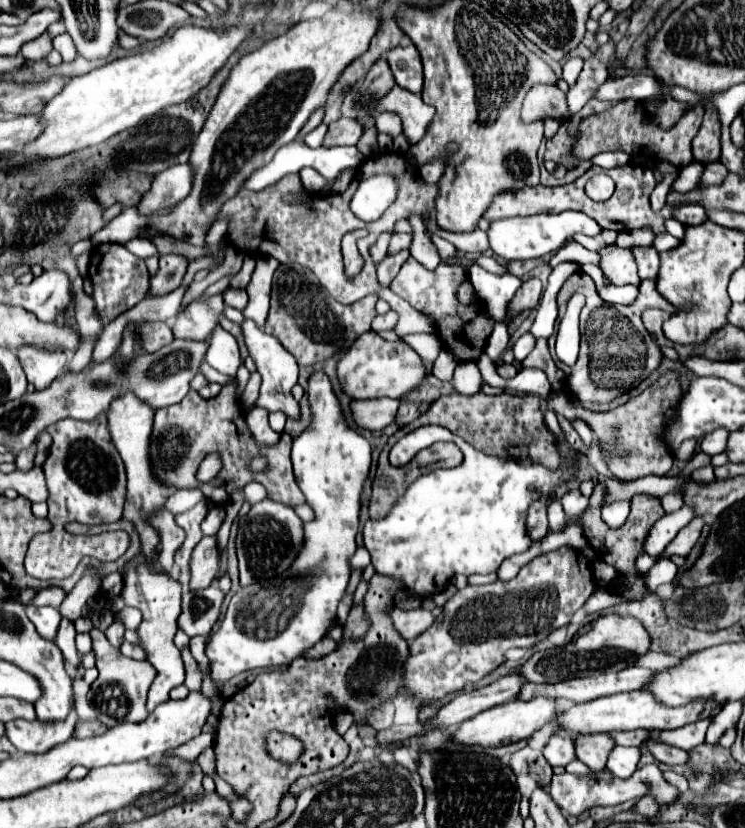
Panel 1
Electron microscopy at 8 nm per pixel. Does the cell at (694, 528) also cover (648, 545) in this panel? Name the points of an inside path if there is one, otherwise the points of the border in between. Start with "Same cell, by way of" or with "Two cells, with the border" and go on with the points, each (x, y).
Two cells, with the border (658, 556), (677, 536), (677, 533), (683, 527), (686, 527), (689, 521), (695, 518)

